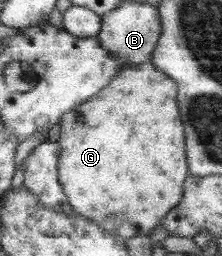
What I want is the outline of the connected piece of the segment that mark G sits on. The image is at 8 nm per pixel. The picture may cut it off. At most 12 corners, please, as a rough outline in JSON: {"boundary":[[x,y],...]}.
{"boundary":[[121,69],[60,118],[73,211],[127,240],[191,176],[177,82]]}

